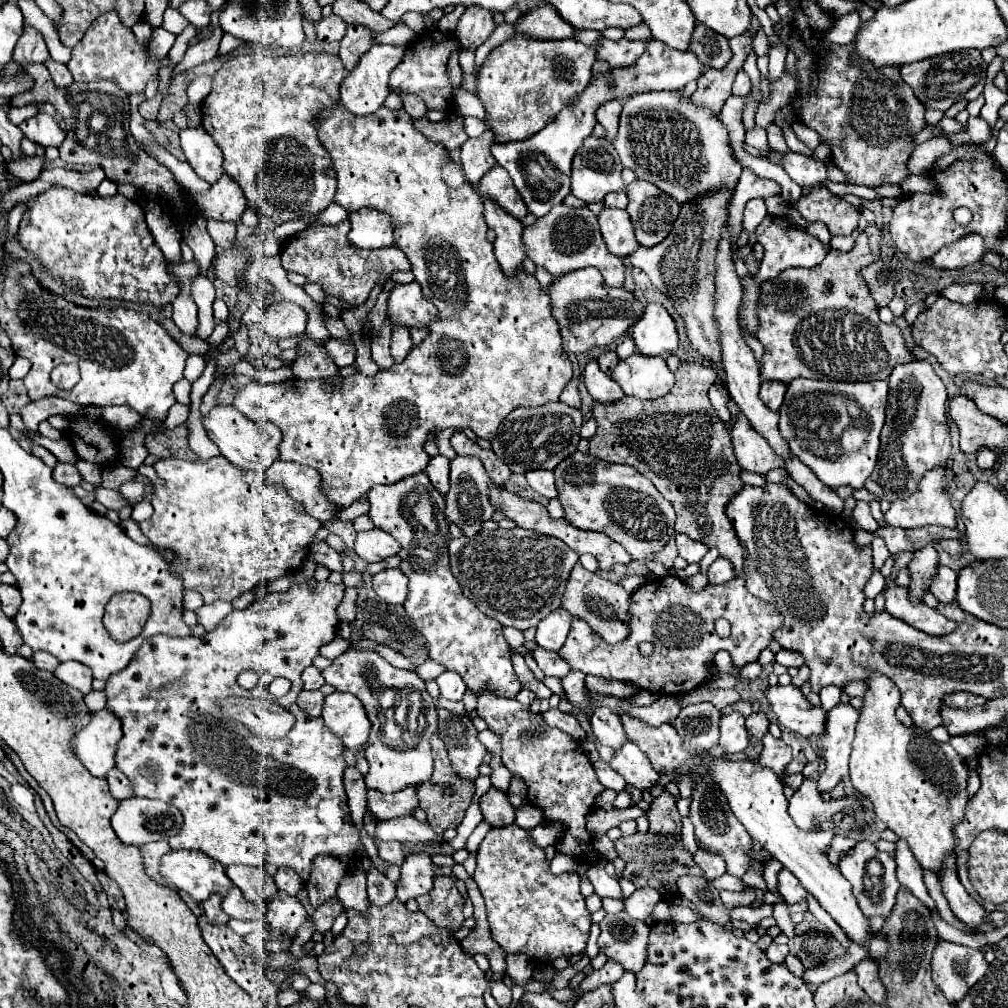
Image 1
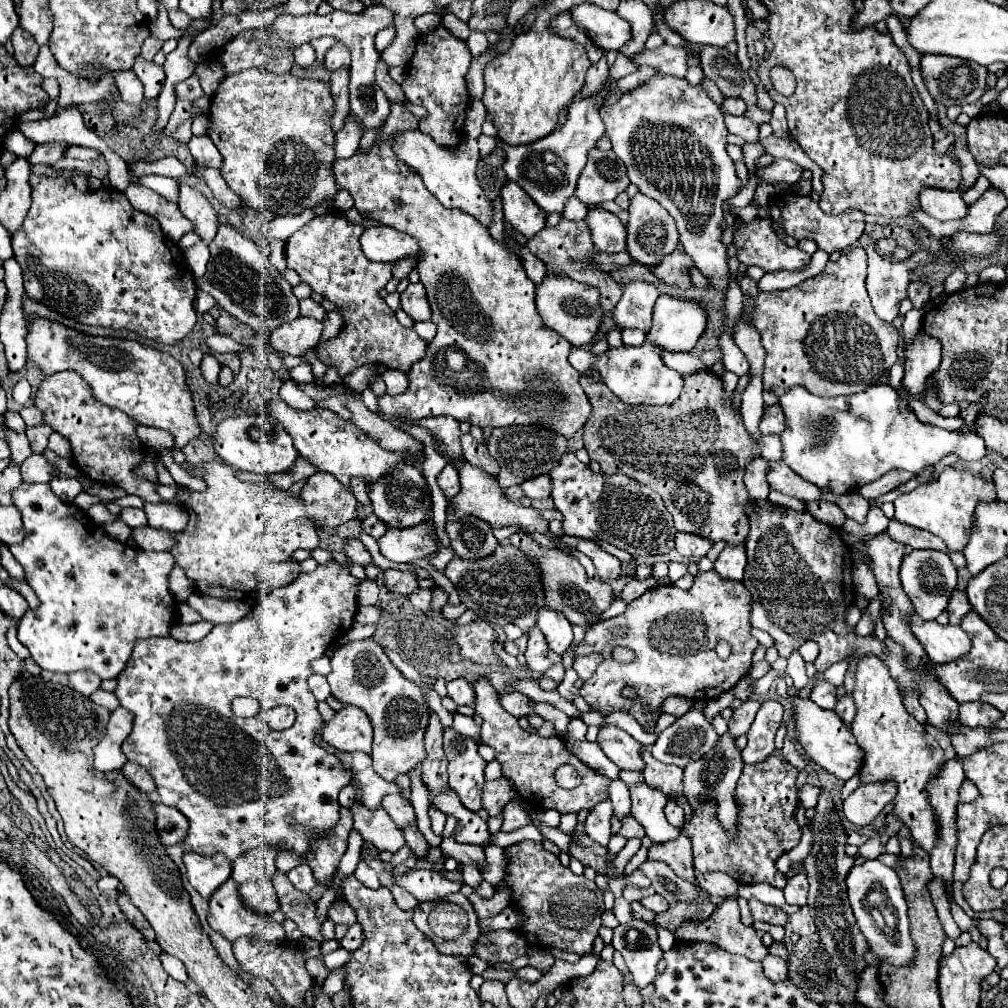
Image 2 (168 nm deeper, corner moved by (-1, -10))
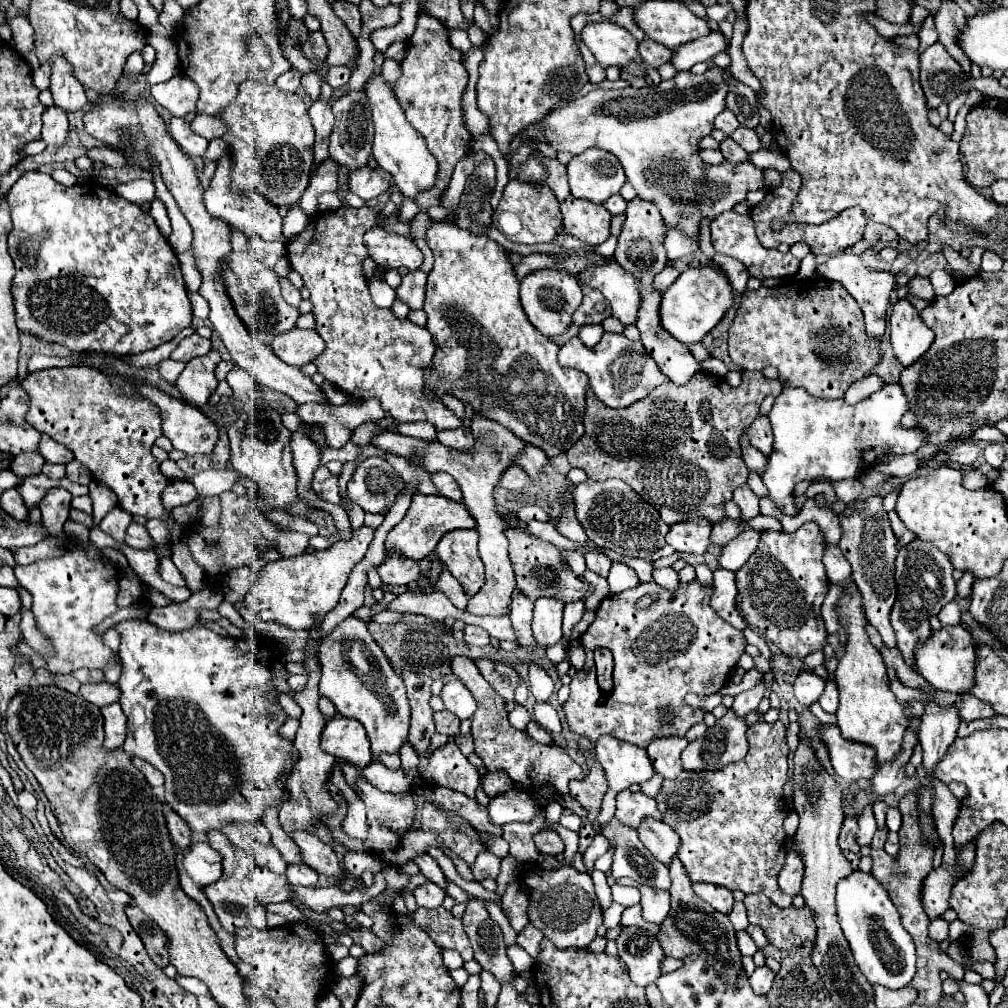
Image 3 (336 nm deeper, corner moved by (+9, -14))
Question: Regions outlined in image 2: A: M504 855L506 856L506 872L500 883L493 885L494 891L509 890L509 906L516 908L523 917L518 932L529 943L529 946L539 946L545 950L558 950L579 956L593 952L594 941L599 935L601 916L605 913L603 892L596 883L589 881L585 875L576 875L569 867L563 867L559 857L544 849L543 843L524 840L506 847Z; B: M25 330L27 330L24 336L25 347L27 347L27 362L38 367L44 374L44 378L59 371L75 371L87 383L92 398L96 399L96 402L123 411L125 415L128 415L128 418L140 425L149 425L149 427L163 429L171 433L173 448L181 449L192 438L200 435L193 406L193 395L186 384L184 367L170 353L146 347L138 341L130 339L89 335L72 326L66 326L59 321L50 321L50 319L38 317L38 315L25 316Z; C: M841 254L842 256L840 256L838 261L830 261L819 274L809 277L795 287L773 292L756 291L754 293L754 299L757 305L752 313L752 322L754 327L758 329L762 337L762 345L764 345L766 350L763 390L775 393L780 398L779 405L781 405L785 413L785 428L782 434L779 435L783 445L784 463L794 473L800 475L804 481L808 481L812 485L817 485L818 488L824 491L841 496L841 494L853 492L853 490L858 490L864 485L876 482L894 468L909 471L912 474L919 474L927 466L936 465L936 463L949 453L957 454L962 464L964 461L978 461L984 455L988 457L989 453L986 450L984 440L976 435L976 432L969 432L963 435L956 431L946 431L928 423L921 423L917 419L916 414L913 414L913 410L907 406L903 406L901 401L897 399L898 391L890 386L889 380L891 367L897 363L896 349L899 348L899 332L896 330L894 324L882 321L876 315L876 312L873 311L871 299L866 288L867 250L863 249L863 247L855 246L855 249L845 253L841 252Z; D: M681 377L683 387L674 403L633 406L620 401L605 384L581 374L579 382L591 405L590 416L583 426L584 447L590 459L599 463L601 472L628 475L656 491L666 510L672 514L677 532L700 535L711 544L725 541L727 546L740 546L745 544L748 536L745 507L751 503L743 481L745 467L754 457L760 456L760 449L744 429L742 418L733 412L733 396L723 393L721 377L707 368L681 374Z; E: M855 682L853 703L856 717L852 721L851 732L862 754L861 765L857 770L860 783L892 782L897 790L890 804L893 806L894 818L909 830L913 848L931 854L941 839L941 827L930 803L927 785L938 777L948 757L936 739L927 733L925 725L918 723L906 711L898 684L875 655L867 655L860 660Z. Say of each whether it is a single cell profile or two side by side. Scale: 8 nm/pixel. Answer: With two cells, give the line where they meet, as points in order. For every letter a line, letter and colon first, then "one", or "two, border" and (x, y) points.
A: one
B: one
C: two, border (888, 384), (876, 384), (860, 392), (835, 396), (812, 393), (797, 384), (779, 397)
D: one
E: one

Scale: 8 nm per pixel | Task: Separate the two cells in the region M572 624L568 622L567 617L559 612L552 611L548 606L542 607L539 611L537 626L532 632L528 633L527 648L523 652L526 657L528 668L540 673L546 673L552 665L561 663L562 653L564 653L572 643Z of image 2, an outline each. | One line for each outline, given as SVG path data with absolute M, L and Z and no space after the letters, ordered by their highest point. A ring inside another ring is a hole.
M548 606L539 611L537 627L544 634L545 643L553 654L562 656L573 641L572 624L564 614L552 611Z
M537 626L527 636L527 648L523 654L530 670L546 673L546 670L550 669L552 665L561 663L562 657L549 650L548 644L545 643L544 634Z

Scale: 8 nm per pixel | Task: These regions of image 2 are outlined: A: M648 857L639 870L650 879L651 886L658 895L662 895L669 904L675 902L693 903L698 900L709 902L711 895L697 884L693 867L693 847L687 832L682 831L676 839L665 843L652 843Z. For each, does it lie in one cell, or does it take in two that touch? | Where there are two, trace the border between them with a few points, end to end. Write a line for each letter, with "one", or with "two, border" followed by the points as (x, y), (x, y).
A: two, border (648, 860), (660, 860), (680, 877), (696, 884)

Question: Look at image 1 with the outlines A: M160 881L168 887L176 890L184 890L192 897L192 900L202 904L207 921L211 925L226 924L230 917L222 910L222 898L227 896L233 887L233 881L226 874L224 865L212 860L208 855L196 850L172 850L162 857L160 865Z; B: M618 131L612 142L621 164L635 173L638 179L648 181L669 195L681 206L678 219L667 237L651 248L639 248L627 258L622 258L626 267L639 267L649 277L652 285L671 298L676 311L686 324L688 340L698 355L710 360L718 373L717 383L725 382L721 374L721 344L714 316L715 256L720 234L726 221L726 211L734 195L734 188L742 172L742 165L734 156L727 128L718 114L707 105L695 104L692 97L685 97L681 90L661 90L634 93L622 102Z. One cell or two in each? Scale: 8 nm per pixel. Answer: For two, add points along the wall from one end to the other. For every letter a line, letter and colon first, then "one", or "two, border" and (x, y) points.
A: two, border (222, 897), (217, 893), (212, 893), (202, 904)
B: two, border (732, 191), (727, 187), (720, 187), (681, 206)

